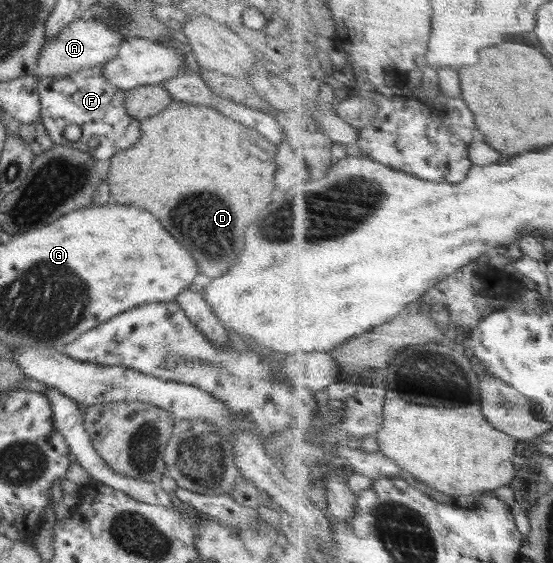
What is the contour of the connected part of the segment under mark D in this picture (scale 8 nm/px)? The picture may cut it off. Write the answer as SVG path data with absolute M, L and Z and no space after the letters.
M174 99L160 113L140 121L139 137L138 142L109 159L105 179L115 203L144 208L156 215L164 229L192 253L200 273L208 277L222 275L236 263L250 221L272 201L272 191L276 191L276 147L254 129L220 115L212 107Z

